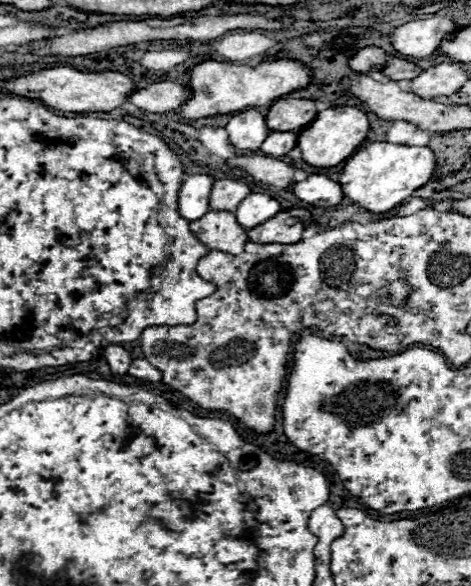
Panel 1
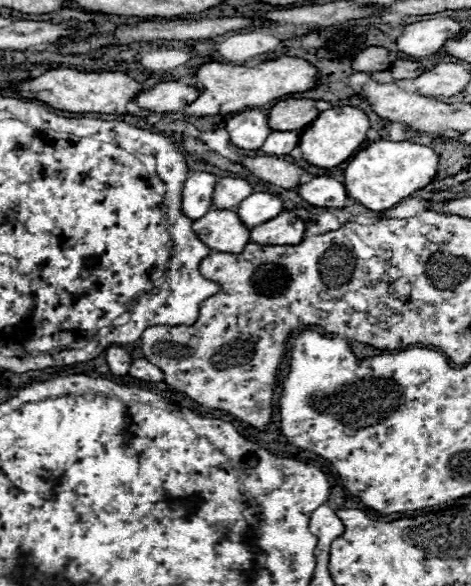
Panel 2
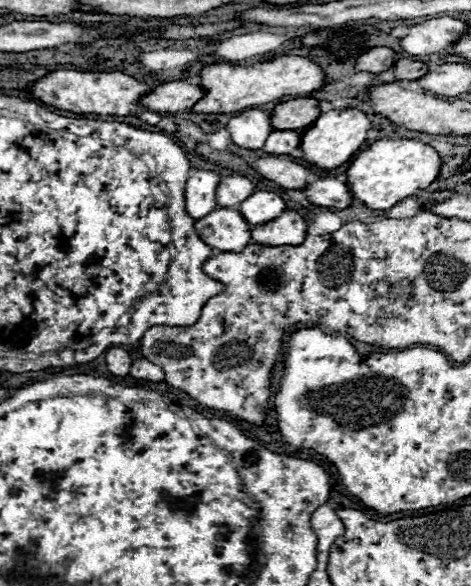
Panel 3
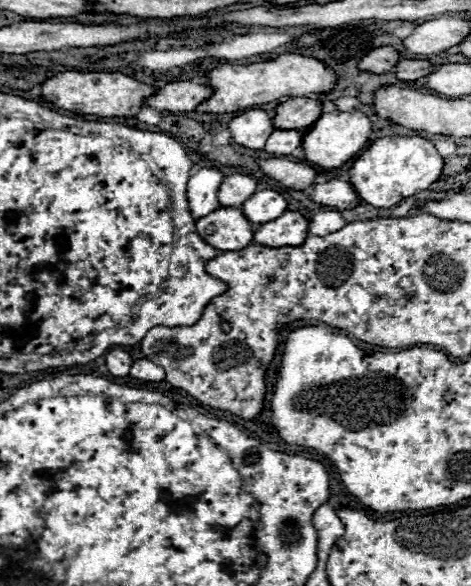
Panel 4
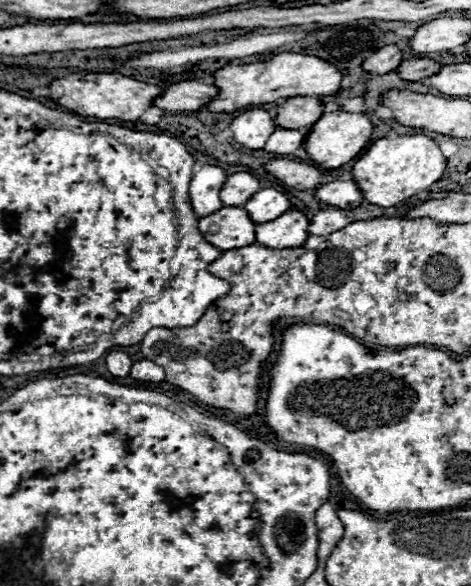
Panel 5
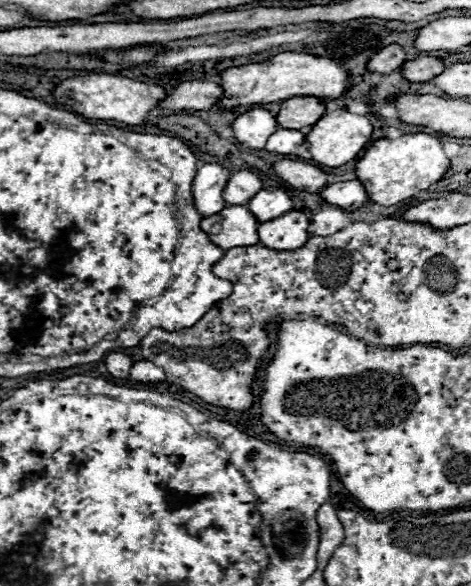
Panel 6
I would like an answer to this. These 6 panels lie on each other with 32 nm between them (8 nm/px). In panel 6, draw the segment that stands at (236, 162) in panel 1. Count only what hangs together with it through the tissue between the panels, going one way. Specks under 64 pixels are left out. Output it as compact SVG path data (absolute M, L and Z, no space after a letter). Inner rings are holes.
M280 160L272 164L272 170L292 188L296 190L306 190L306 192L318 192L322 186L328 184L328 176L304 162L292 162L292 160Z

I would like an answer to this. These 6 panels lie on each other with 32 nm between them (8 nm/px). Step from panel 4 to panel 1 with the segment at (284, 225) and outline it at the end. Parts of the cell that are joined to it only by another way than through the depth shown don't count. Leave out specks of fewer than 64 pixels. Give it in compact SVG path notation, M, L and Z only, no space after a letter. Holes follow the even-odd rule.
M280 212L278 216L270 218L270 222L262 222L262 226L256 226L248 232L248 238L252 242L260 244L296 244L302 240L302 222L290 216L288 212Z

